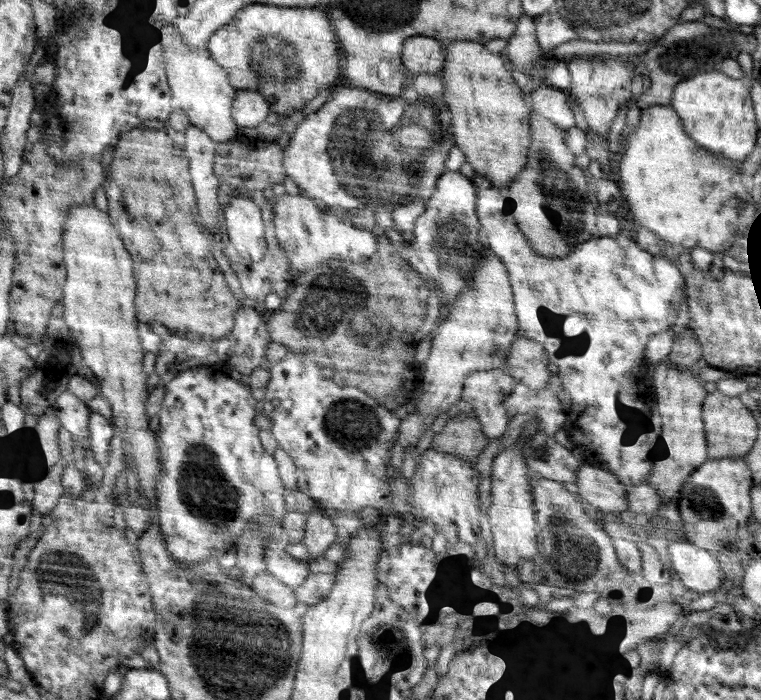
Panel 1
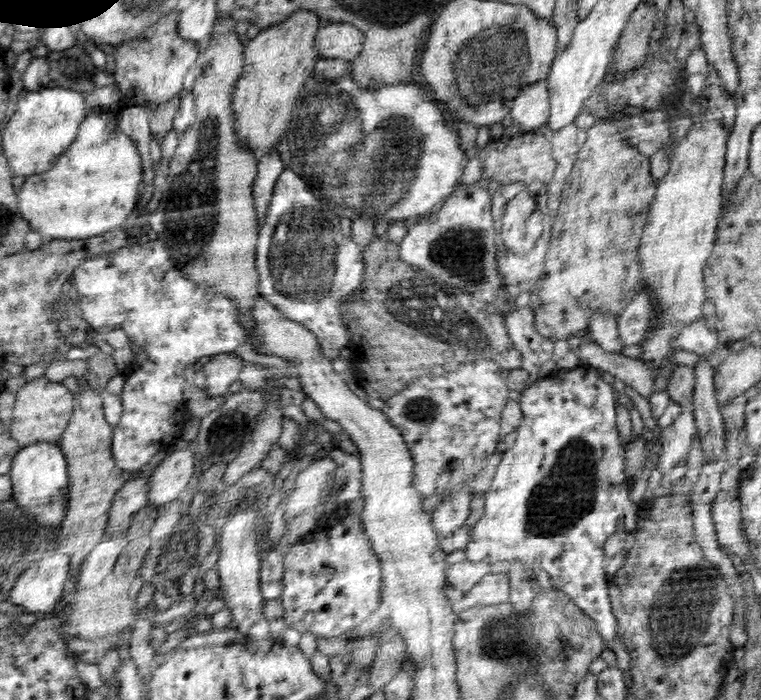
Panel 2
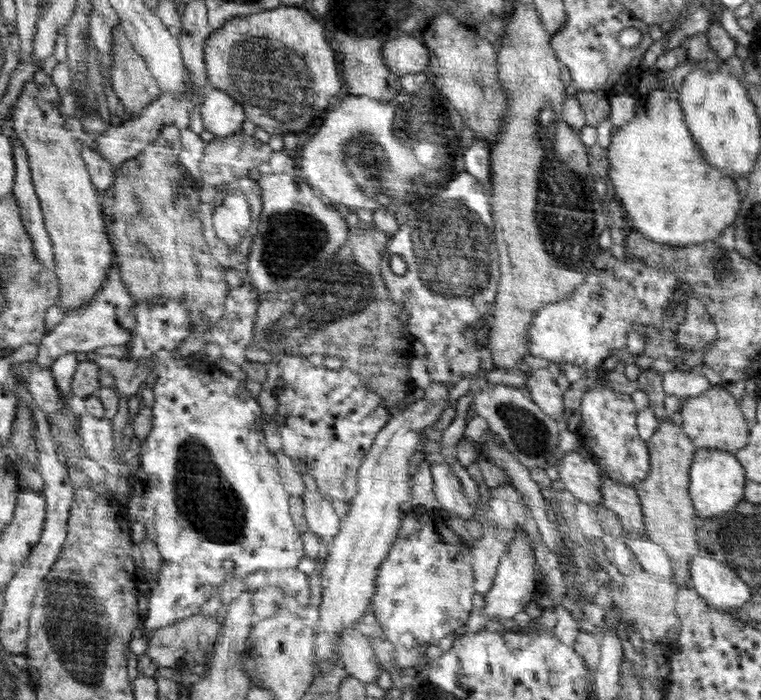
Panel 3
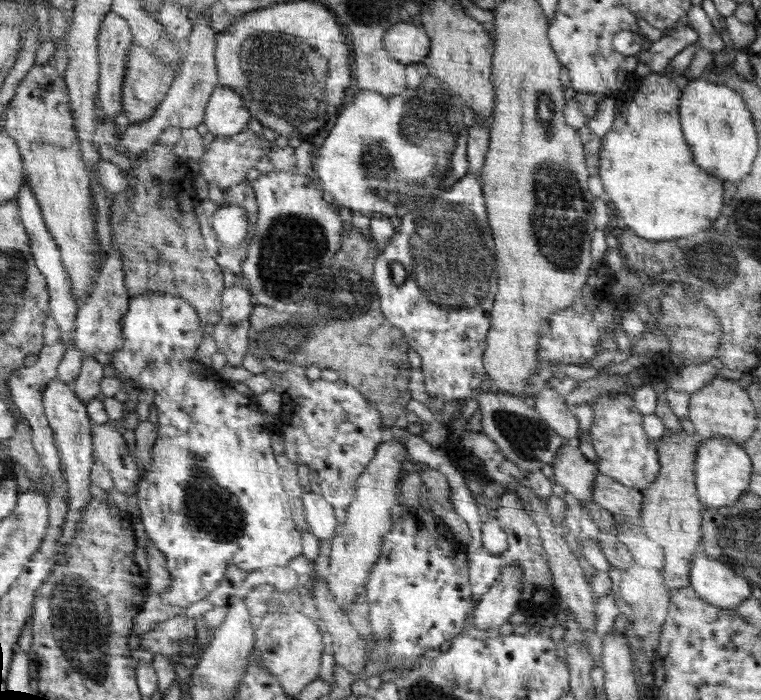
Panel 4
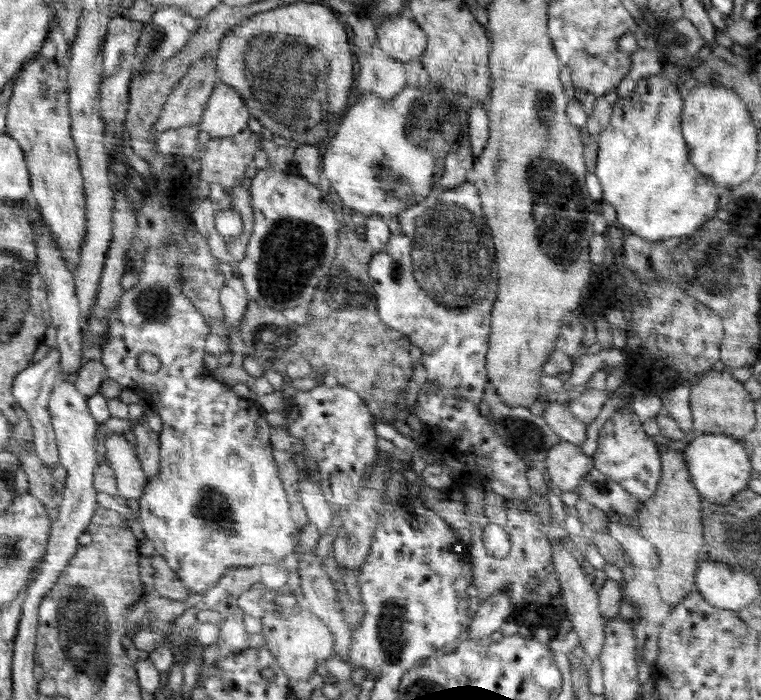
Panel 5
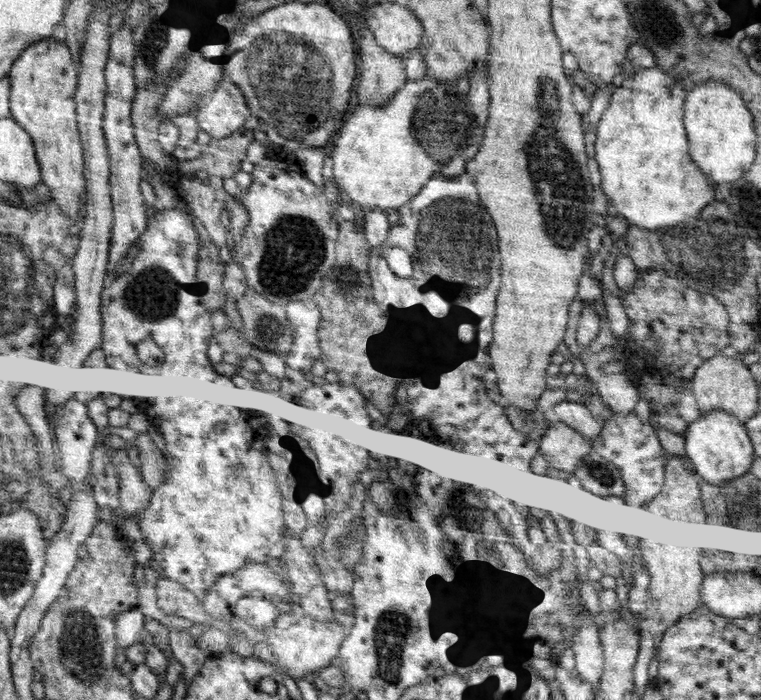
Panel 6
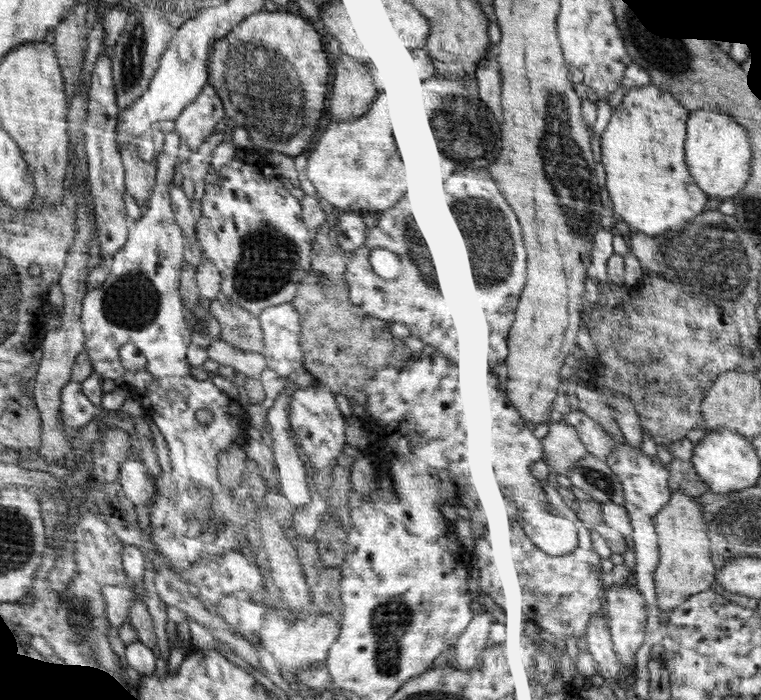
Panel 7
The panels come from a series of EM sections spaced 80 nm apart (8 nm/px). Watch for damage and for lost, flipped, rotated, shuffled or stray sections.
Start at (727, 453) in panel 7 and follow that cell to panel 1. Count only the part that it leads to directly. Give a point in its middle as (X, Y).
(720, 491)

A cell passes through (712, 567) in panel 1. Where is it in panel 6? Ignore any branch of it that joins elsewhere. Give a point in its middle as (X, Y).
(728, 595)

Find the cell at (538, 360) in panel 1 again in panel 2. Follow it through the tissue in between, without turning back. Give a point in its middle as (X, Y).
(224, 368)

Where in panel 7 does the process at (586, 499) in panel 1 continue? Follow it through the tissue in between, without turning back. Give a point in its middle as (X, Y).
(563, 447)

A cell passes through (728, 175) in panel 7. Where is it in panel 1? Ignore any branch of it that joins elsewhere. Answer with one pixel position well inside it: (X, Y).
(717, 111)

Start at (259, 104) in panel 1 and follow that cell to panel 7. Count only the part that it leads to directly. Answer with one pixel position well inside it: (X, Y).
(202, 117)

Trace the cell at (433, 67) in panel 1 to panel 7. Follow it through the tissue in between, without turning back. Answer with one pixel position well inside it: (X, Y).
(399, 26)

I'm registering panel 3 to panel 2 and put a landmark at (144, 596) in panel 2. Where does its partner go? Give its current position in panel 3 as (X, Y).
(609, 591)

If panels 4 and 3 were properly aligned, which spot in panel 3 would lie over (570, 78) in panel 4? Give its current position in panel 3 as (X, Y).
(573, 77)

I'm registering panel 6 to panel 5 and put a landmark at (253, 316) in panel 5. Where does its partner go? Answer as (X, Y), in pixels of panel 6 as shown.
(255, 307)

